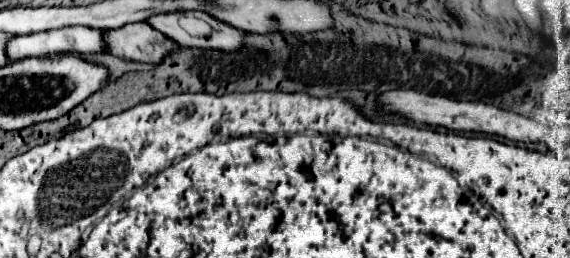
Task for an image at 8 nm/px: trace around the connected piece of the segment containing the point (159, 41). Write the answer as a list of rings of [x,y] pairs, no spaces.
[[[130,23],[108,31],[106,53],[120,59],[156,65],[176,47],[178,45],[172,39],[158,33],[148,23]]]

